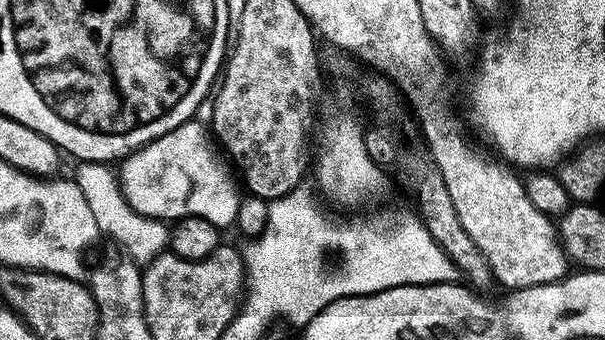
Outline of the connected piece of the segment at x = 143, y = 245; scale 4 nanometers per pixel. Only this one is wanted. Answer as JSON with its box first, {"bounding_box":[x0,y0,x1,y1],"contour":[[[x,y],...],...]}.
{"bounding_box":[73,161,170,265],"contour":[[[83,161],[76,164],[73,180],[76,182],[83,195],[86,196],[94,212],[95,221],[99,223],[102,234],[111,237],[123,248],[132,260],[138,264],[146,265],[154,258],[166,252],[170,246],[170,228],[161,221],[151,220],[149,217],[138,215],[127,203],[125,193],[121,189],[120,178],[108,164],[96,161]]]}

